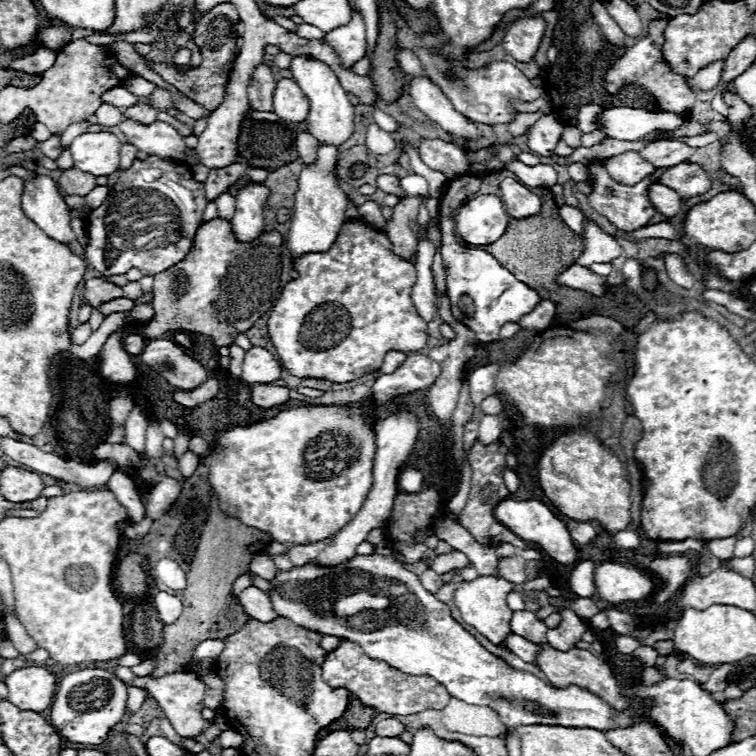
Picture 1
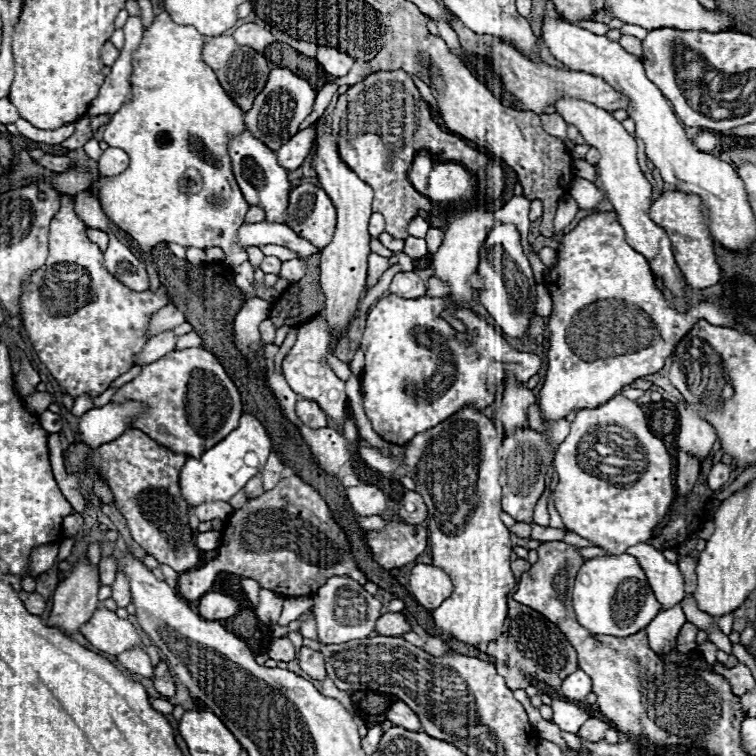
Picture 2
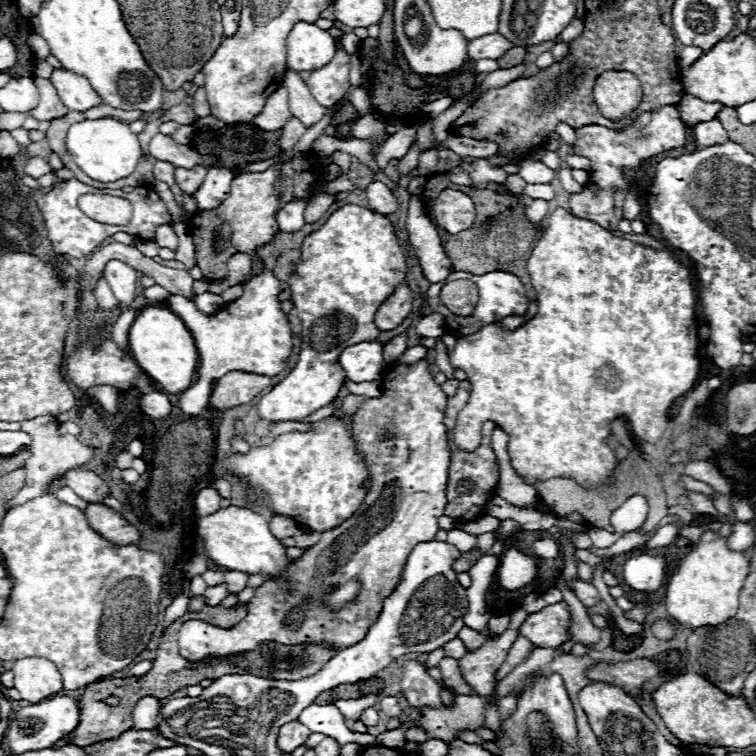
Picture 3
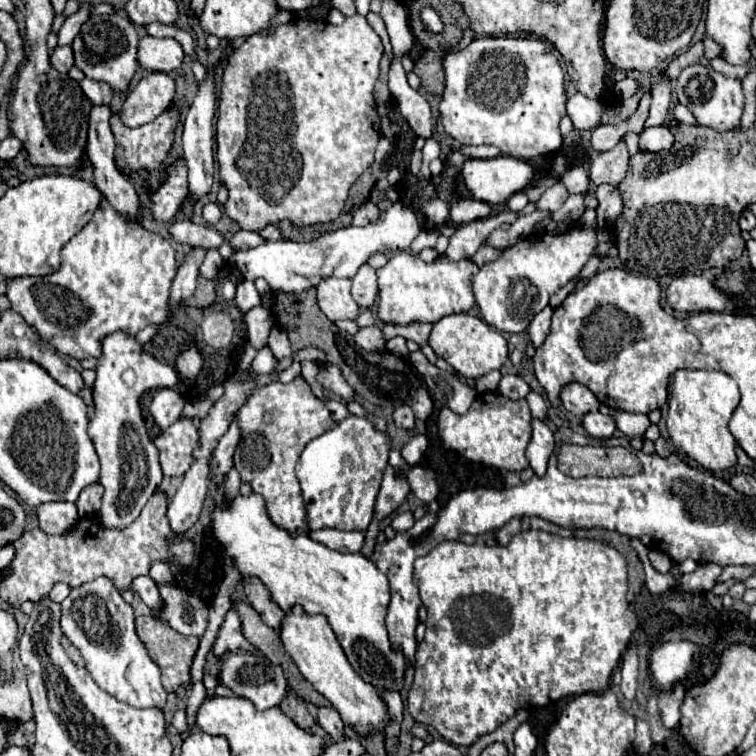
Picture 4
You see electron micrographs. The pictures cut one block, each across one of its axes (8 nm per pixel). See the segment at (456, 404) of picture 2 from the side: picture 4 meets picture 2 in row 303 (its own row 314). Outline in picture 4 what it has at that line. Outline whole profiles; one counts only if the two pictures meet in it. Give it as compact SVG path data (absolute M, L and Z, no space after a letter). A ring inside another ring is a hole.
M396 252L388 264L378 268L380 308L378 318L386 324L414 324L414 322L438 322L442 316L454 312L466 312L474 306L470 278L478 270L470 260L446 262L438 258L432 264L416 258L410 252Z

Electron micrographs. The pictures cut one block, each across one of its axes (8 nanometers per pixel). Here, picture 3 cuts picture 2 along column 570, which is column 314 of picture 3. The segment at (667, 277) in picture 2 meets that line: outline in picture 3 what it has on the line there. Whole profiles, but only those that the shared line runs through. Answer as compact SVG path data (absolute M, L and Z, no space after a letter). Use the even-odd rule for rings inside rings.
M288 70L284 74L284 86L288 90L288 108L290 112L306 126L310 128L312 124L316 124L318 120L322 120L326 108L320 106L314 96L310 94L308 86L304 84L304 80L298 76L298 72Z

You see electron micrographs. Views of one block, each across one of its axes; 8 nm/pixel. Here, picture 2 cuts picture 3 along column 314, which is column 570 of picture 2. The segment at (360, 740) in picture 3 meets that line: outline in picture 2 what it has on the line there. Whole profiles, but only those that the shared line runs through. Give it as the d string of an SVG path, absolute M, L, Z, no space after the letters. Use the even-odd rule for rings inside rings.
M552 698L552 710L554 710L554 722L560 726L560 730L566 732L578 732L578 728L590 718L586 710L558 698Z

